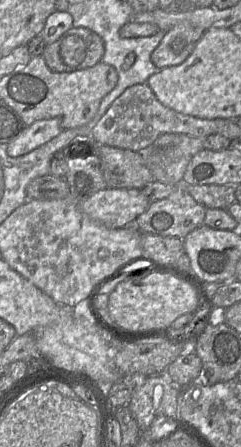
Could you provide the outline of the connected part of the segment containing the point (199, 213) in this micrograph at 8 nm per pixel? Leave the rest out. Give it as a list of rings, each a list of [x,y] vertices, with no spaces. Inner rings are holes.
[[[182,186],[167,198],[152,201],[148,209],[135,220],[135,227],[142,233],[184,239],[190,232],[204,224],[206,207],[198,203]]]

